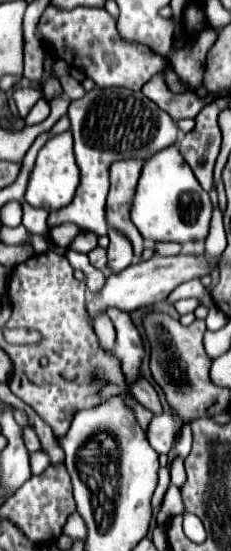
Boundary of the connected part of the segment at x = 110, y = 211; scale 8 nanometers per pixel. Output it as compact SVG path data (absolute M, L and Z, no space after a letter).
M121 160L111 166L111 190L107 196L107 224L109 228L123 234L135 254L135 262L141 260L143 252L143 236L139 236L139 230L135 224L131 224L129 212L137 188L137 180L141 174L141 160Z

